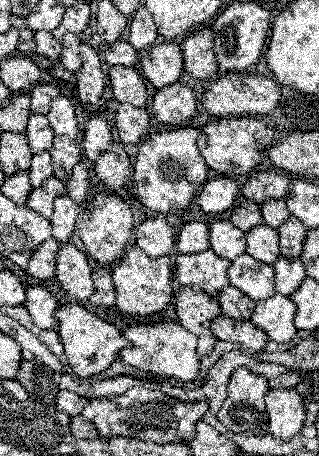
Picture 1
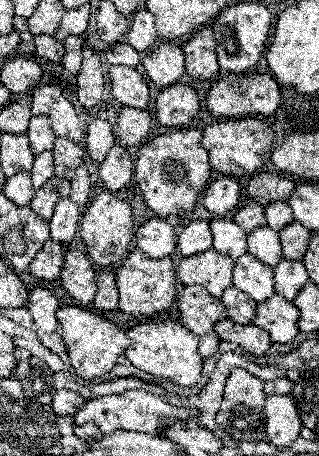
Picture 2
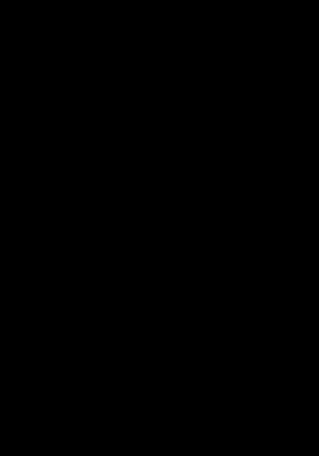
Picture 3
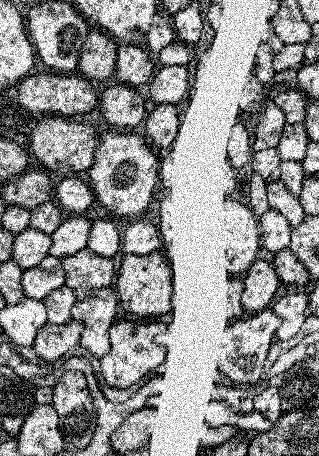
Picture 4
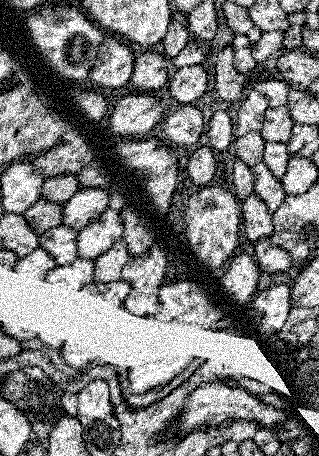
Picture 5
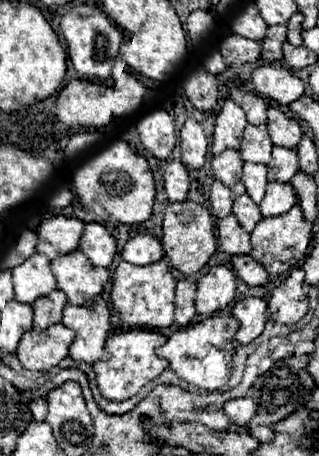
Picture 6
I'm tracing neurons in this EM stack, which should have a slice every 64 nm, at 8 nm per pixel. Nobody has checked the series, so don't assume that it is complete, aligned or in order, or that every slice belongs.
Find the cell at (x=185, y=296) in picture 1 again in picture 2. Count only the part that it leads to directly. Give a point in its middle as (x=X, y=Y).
(x=199, y=310)

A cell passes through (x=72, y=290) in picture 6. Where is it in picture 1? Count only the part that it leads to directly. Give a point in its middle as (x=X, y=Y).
(x=204, y=269)

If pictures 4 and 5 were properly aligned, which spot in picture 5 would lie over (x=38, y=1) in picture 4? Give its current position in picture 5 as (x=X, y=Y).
(x=41, y=8)

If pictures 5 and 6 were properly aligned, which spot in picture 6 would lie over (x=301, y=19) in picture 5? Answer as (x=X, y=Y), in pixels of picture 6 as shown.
(x=284, y=32)

